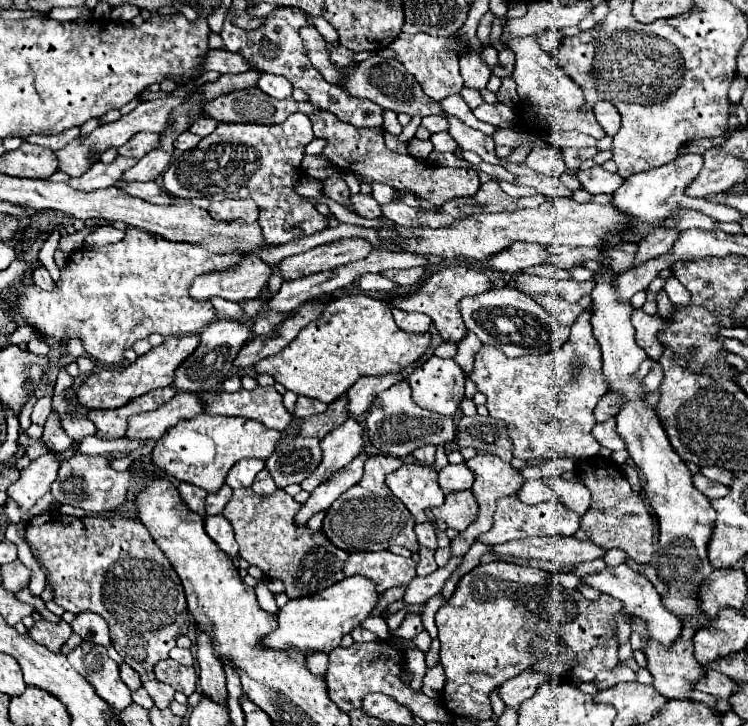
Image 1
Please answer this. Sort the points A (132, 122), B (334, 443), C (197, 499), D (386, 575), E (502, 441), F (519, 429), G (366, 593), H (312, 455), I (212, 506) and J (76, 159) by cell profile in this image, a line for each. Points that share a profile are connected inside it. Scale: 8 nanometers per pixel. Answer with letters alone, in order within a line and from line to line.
A J
B
C
D
E
F
G
H
I

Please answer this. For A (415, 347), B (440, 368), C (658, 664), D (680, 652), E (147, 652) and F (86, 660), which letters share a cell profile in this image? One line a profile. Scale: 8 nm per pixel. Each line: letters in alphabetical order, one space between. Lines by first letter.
A
B
C D
E
F

